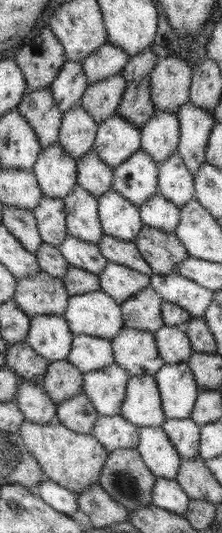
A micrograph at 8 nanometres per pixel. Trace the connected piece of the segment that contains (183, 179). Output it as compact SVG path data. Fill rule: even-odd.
M177 152L158 166L158 192L180 208L194 198L194 176Z

